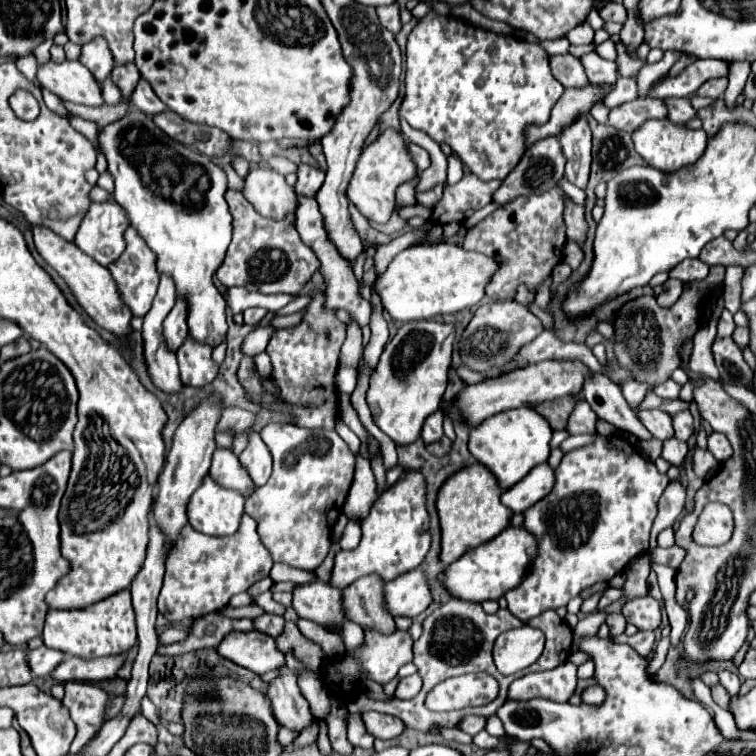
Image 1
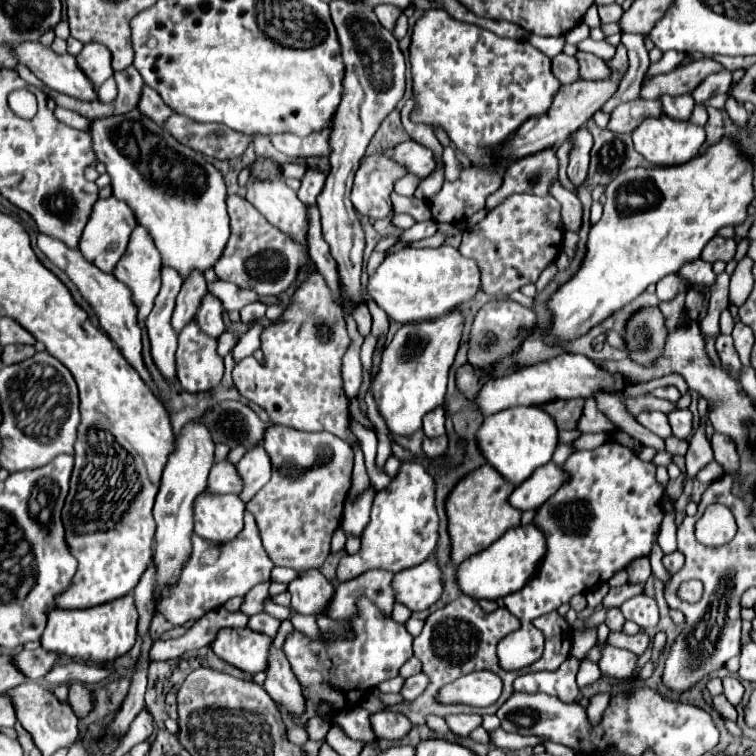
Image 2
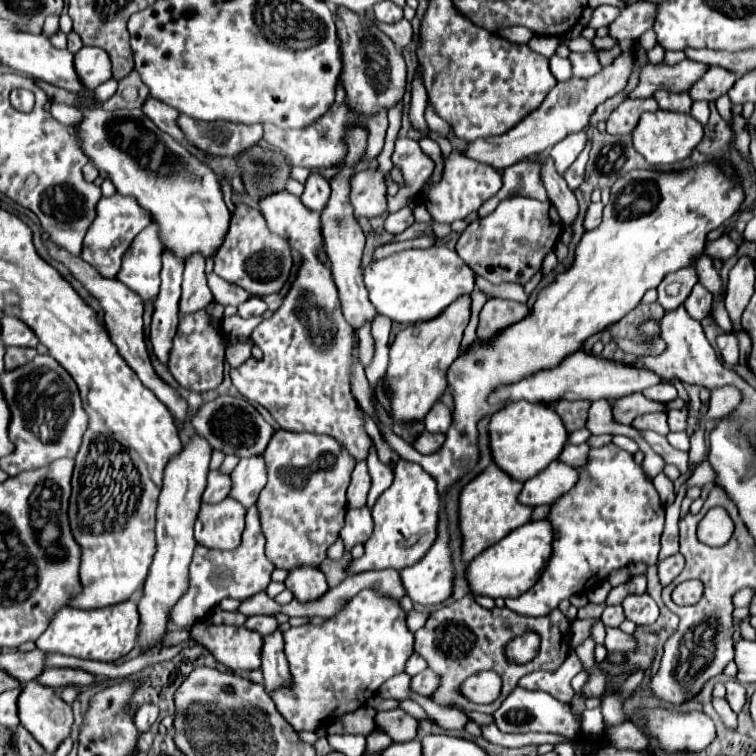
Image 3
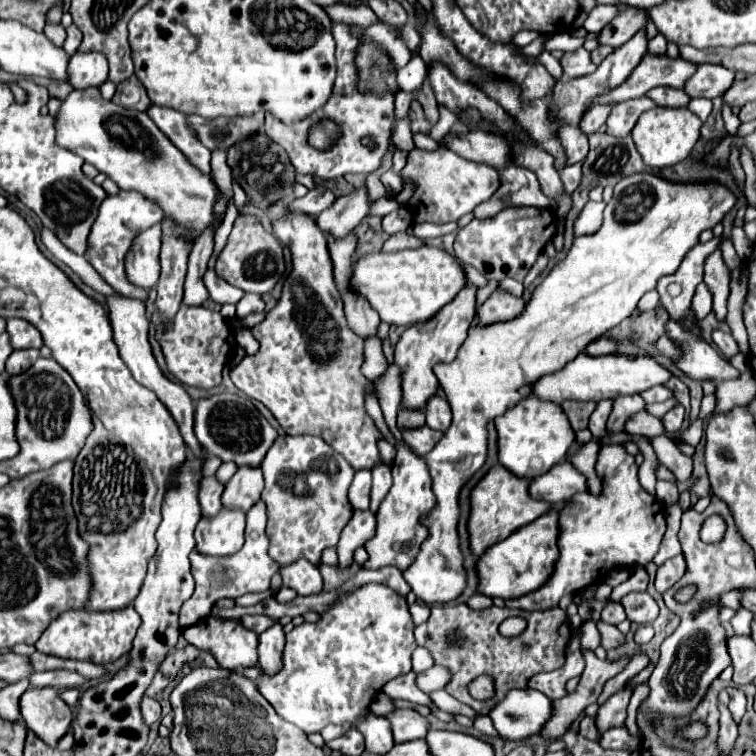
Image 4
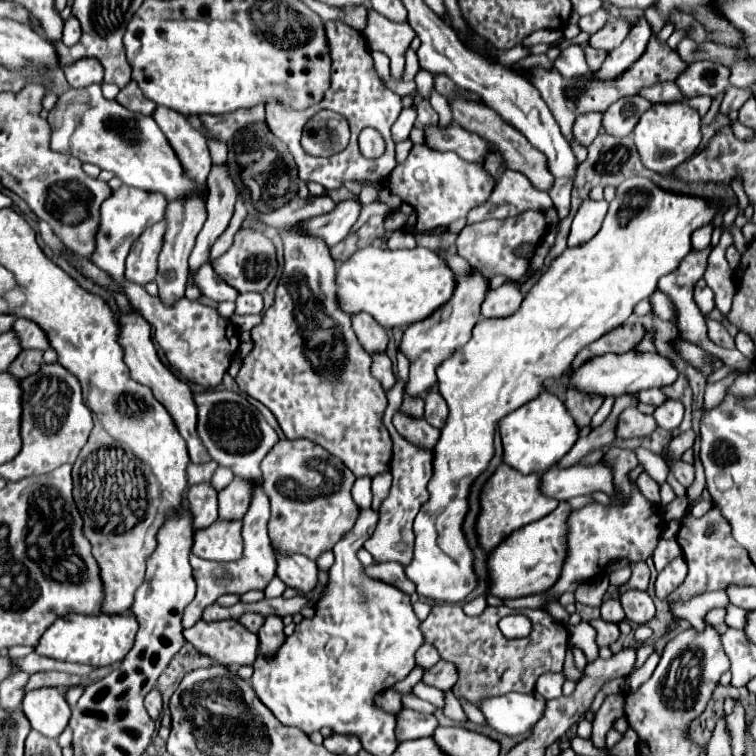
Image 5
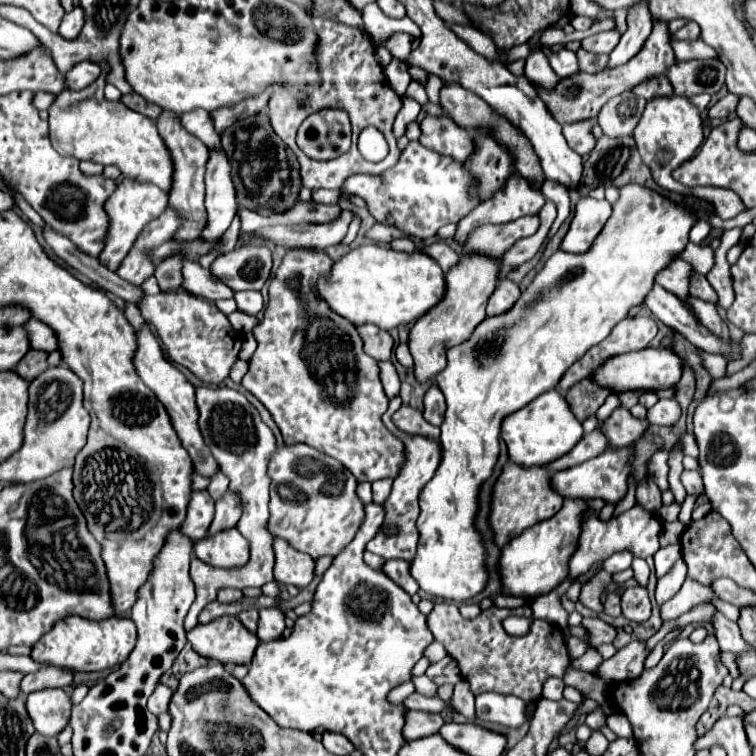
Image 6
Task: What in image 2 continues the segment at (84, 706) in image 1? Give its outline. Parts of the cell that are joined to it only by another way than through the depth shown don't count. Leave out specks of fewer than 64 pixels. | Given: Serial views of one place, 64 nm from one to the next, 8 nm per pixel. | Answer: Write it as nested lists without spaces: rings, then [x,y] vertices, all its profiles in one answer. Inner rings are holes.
[[[70,682],[68,684],[68,704],[74,710],[76,718],[84,720],[92,712],[92,708],[94,708],[92,690],[88,690],[86,686],[80,686],[78,682]]]

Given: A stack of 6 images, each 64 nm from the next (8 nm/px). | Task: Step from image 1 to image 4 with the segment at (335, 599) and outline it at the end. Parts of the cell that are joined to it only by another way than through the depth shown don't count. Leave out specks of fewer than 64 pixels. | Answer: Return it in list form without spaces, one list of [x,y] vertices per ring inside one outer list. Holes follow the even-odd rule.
[[[298,560],[286,568],[280,568],[280,574],[284,578],[284,586],[296,590],[300,596],[320,594],[324,588],[324,580],[318,566],[306,560]]]

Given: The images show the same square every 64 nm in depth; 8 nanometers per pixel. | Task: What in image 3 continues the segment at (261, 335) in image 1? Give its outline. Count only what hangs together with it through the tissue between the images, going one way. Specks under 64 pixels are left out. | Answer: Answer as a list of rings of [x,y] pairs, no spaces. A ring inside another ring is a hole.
[[[236,342],[226,348],[226,360],[230,362],[230,366],[240,366],[250,356],[250,350],[252,350],[250,342]]]

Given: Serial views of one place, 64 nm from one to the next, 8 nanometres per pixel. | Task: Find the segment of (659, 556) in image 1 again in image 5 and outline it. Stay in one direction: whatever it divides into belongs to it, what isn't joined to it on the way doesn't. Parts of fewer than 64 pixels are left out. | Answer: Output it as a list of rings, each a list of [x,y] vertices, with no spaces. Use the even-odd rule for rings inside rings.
[[[679,556],[674,558],[656,578],[656,596],[660,600],[666,600],[666,596],[676,588],[680,586],[687,575],[688,567],[683,558]]]

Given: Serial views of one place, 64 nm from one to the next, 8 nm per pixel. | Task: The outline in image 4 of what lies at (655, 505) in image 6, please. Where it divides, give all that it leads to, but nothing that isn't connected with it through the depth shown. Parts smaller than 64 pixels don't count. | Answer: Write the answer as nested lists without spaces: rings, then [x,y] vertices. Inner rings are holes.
[[[632,436],[632,440],[638,444],[638,448],[644,457],[644,461],[638,470],[639,482],[647,492],[656,495],[656,468],[659,464],[657,455],[648,438],[644,438],[644,436]]]

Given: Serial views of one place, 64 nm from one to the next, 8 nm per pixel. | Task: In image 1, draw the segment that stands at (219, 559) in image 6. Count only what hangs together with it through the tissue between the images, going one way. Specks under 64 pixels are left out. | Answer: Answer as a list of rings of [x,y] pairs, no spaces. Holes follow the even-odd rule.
[[[208,474],[202,486],[190,496],[188,520],[196,530],[208,536],[230,536],[238,530],[246,498],[238,490],[228,490]]]

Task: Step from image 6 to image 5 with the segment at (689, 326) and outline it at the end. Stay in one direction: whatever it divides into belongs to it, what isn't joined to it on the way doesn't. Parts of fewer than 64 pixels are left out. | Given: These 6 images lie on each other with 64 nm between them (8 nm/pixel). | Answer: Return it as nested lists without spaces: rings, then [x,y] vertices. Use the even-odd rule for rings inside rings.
[[[656,290],[654,296],[650,296],[652,300],[652,308],[654,312],[662,318],[662,320],[672,320],[674,322],[674,306],[670,302],[670,298],[666,294],[662,294],[660,290]]]

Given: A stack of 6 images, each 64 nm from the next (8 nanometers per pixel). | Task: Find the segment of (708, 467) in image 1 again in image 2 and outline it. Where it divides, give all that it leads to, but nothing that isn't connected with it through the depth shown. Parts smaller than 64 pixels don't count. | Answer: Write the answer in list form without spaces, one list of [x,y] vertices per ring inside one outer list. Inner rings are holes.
[[[706,414],[705,418],[700,420],[700,425],[698,430],[694,432],[694,436],[692,436],[692,440],[690,440],[690,448],[688,448],[688,452],[686,452],[686,479],[683,481],[683,484],[686,480],[692,480],[706,464],[710,464],[712,460],[714,460],[714,456],[712,456],[712,448],[710,448],[710,442],[708,442],[708,438],[706,438],[706,424],[708,421],[708,415]]]

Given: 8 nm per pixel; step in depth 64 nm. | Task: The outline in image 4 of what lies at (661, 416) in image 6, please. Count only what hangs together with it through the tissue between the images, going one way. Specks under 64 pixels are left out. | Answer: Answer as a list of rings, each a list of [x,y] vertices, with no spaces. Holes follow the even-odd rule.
[[[682,406],[672,408],[670,412],[666,412],[666,414],[662,416],[662,422],[664,422],[664,426],[666,426],[666,430],[668,430],[670,434],[680,432],[682,422],[684,422],[684,408],[682,408]]]

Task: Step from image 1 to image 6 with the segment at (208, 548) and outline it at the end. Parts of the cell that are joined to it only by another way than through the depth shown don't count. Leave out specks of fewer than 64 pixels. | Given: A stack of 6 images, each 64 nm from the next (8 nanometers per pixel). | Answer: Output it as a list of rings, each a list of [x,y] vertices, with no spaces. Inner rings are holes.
[[[198,388],[196,390],[196,404],[198,404],[198,424],[204,436],[204,442],[212,450],[220,470],[230,478],[230,490],[238,492],[244,502],[242,518],[238,520],[240,534],[250,544],[250,560],[244,566],[236,568],[216,568],[198,558],[192,558],[190,576],[196,586],[196,600],[190,606],[190,612],[184,618],[184,628],[190,630],[198,624],[200,610],[216,600],[220,588],[262,588],[264,584],[272,582],[272,568],[274,568],[274,550],[272,550],[272,534],[268,532],[268,486],[270,478],[266,476],[266,466],[270,454],[276,450],[276,438],[272,430],[262,422],[258,410],[244,398],[244,394],[232,388]]]

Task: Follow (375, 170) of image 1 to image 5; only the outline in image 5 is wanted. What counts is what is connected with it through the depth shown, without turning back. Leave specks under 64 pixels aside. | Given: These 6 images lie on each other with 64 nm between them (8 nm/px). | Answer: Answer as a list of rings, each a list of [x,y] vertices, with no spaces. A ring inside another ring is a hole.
[[[342,200],[340,204],[336,204],[336,208],[332,212],[316,216],[308,222],[300,222],[300,226],[306,232],[324,238],[328,246],[334,246],[348,236],[350,228],[354,226],[354,222],[360,216],[360,210],[362,210],[362,206],[358,200]]]

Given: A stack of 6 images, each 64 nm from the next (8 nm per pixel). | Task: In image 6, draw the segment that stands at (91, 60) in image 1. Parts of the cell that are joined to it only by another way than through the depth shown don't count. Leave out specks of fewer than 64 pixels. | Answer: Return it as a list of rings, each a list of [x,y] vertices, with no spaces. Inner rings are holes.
[[[90,60],[76,64],[72,70],[66,72],[66,84],[70,90],[82,90],[84,86],[92,84],[102,74],[102,68]]]

